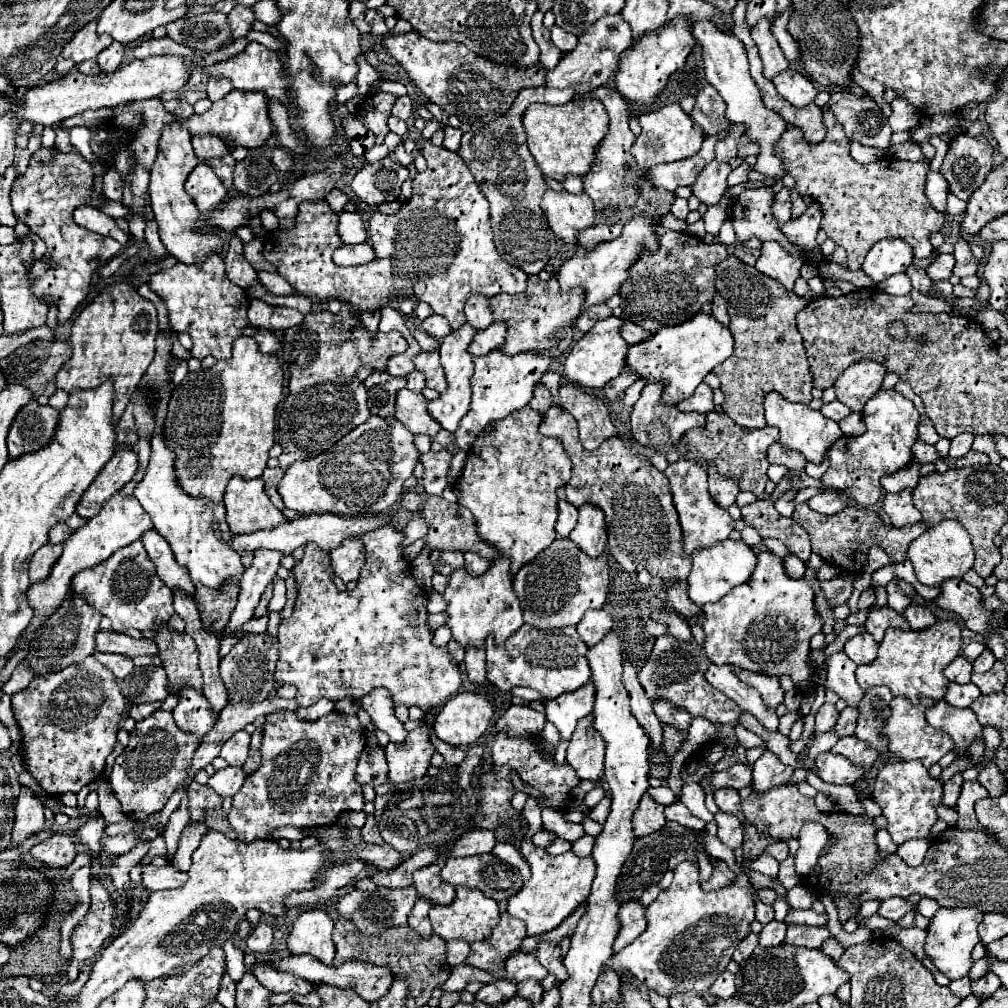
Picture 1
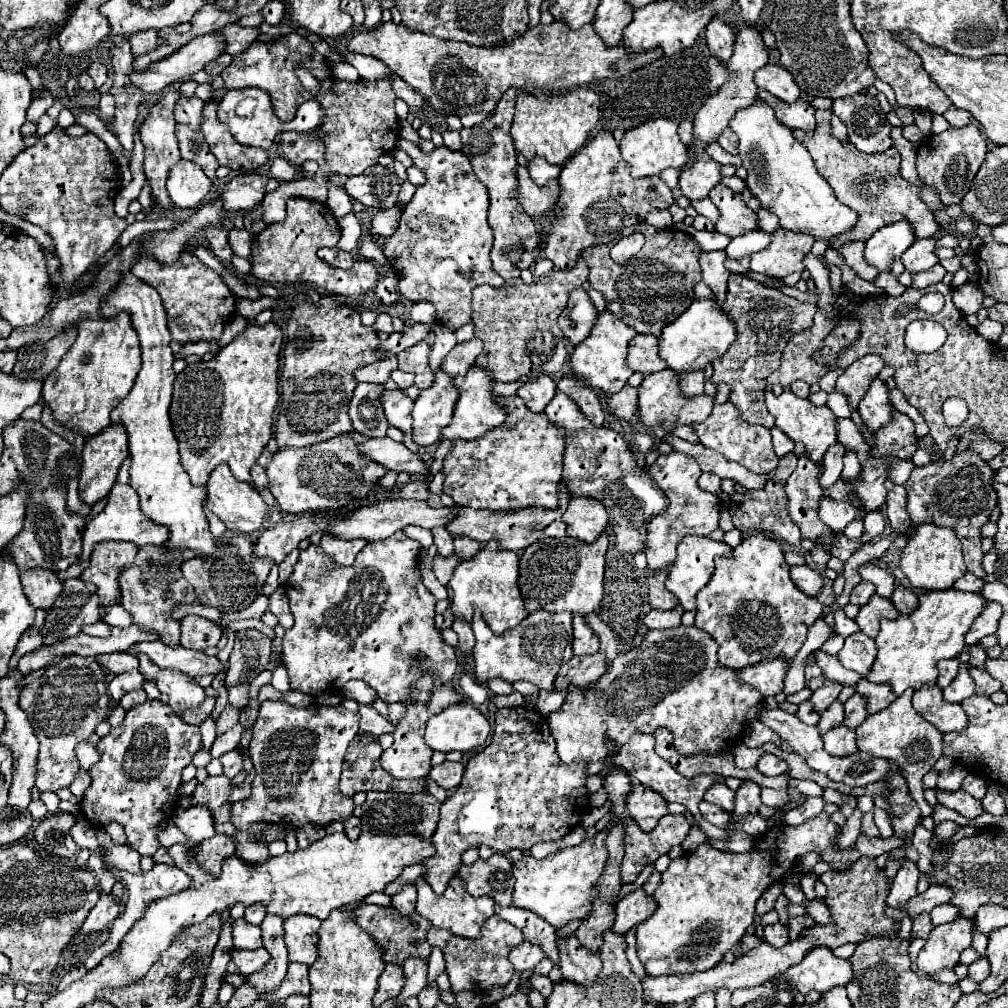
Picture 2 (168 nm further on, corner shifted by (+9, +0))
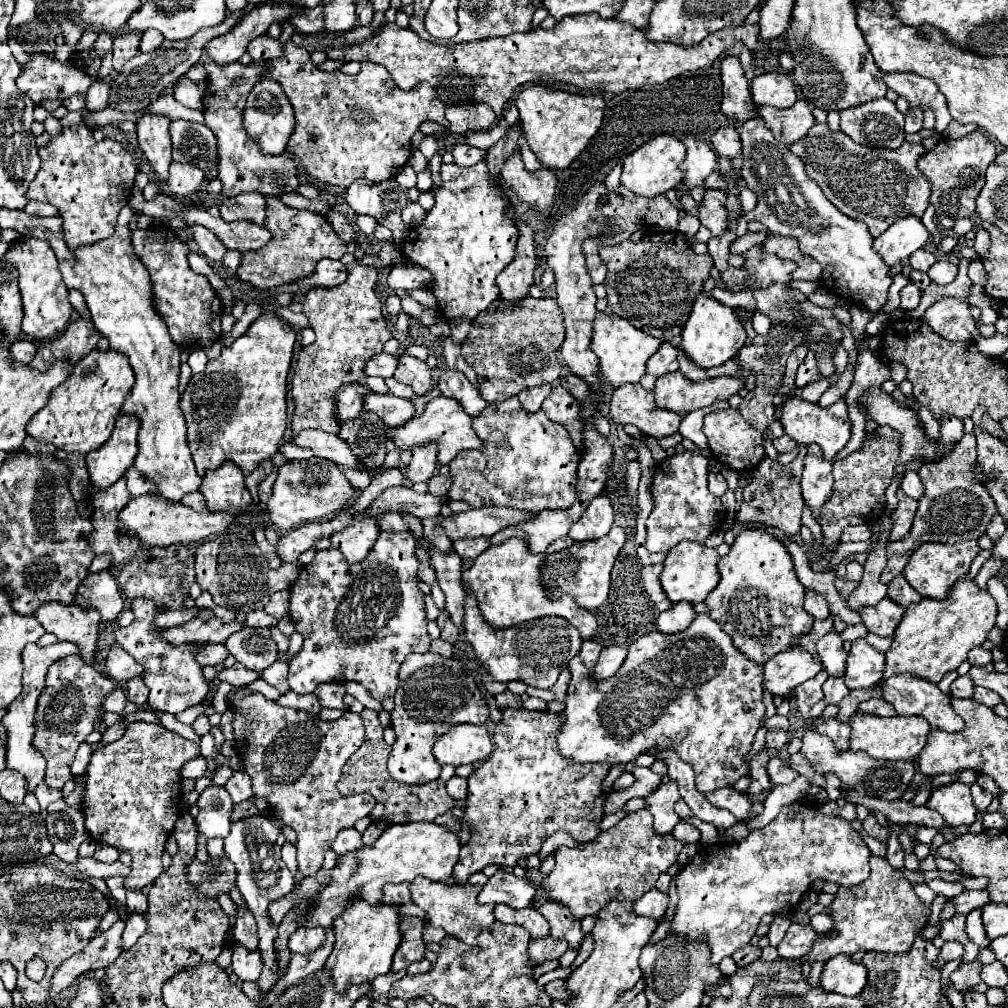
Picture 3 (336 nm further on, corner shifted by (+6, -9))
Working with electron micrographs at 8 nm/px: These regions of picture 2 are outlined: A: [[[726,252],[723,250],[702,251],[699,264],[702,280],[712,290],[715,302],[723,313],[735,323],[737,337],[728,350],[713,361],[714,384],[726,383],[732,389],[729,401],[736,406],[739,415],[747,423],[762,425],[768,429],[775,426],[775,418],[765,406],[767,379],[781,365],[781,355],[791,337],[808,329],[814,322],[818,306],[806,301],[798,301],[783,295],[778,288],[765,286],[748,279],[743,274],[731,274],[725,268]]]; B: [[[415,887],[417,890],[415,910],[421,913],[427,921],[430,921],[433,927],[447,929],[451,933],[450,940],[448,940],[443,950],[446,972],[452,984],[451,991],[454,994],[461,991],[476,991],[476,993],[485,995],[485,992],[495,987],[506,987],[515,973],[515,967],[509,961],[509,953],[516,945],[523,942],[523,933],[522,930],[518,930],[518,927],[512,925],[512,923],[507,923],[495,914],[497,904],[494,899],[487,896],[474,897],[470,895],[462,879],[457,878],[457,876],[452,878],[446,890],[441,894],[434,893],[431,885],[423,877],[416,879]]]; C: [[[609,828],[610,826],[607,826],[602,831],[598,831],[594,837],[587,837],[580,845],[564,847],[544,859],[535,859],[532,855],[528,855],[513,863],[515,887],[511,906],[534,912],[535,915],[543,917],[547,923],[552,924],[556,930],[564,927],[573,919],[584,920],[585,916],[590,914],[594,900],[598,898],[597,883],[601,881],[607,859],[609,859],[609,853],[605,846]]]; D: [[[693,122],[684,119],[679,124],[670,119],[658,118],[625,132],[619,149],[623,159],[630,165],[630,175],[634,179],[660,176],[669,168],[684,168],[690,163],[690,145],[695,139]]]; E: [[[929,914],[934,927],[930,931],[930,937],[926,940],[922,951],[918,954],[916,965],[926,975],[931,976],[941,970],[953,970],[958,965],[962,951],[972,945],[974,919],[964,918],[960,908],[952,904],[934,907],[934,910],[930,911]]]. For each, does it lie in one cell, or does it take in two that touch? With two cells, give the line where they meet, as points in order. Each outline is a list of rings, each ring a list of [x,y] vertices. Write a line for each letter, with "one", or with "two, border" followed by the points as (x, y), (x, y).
A: two, border (730, 273), (728, 275), (726, 294), (721, 306)
B: two, border (494, 914), (481, 925), (480, 935), (475, 938), (451, 934)
C: one
D: two, border (678, 124), (677, 136), (689, 148)
E: two, border (962, 917), (948, 922), (934, 927)

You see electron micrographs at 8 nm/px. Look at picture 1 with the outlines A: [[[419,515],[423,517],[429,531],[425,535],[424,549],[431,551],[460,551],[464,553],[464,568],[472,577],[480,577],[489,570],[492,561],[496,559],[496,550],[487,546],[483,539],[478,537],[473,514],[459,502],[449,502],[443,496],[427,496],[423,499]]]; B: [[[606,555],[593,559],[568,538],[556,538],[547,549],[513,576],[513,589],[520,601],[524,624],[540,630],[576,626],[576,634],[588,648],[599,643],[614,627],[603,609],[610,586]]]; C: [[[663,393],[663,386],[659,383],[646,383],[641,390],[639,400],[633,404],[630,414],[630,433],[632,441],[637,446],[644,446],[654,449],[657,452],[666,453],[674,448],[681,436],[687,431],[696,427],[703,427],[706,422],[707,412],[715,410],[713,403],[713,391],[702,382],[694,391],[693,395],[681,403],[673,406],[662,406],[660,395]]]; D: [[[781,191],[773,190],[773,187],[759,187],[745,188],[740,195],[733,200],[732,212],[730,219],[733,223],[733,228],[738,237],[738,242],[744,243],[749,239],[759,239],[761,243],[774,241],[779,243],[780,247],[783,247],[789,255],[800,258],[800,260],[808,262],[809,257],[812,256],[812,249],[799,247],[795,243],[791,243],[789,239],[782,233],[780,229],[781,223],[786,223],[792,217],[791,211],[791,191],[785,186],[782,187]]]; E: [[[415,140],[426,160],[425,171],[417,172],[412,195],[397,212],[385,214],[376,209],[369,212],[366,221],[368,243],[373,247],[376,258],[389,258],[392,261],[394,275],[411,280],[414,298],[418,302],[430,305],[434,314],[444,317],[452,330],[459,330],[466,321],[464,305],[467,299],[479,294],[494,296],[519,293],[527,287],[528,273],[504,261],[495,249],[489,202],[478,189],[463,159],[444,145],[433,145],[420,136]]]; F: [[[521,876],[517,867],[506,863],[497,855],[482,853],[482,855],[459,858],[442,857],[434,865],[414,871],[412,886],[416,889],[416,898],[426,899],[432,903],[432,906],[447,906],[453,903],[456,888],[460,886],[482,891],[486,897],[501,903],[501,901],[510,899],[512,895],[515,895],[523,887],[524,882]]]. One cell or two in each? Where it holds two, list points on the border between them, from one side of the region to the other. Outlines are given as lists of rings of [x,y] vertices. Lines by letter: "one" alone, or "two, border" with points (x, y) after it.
A: two, border (464, 553), (471, 551), (491, 561)
B: two, border (602, 608), (590, 609), (578, 621), (576, 626)
C: two, border (676, 405), (681, 411), (696, 411), (705, 414)
D: two, border (775, 193), (773, 195), (772, 212), (780, 223)
E: one
F: two, border (445, 857), (439, 877), (449, 885), (456, 887)

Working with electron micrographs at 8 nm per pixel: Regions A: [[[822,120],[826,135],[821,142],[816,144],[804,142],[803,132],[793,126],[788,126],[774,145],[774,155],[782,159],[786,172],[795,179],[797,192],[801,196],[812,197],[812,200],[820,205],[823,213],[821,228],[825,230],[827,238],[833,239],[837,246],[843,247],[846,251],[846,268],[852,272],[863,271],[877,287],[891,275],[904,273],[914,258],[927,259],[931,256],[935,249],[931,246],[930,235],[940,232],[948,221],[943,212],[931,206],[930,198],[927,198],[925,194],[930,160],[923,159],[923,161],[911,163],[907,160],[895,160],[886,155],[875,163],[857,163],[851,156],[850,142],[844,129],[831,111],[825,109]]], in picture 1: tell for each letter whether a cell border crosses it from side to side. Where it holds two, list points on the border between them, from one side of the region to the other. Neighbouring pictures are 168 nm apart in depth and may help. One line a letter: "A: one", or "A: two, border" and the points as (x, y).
A: two, border (914, 257), (911, 254), (911, 247), (901, 239), (882, 238), (866, 253), (860, 269)

